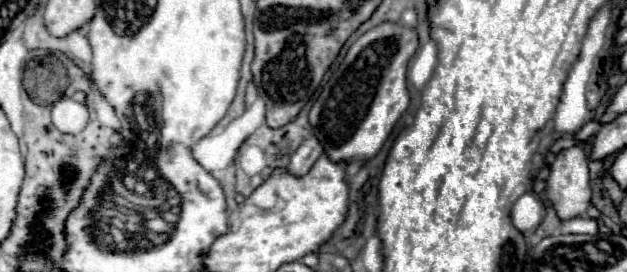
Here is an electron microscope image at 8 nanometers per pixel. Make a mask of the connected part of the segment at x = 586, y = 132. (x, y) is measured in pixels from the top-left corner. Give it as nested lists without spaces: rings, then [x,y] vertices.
[[[592,120],[592,122],[586,122],[576,134],[572,134],[576,140],[580,140],[580,142],[584,142],[584,140],[588,140],[588,138],[592,138],[596,132],[600,130],[600,122],[596,122],[596,120]]]

